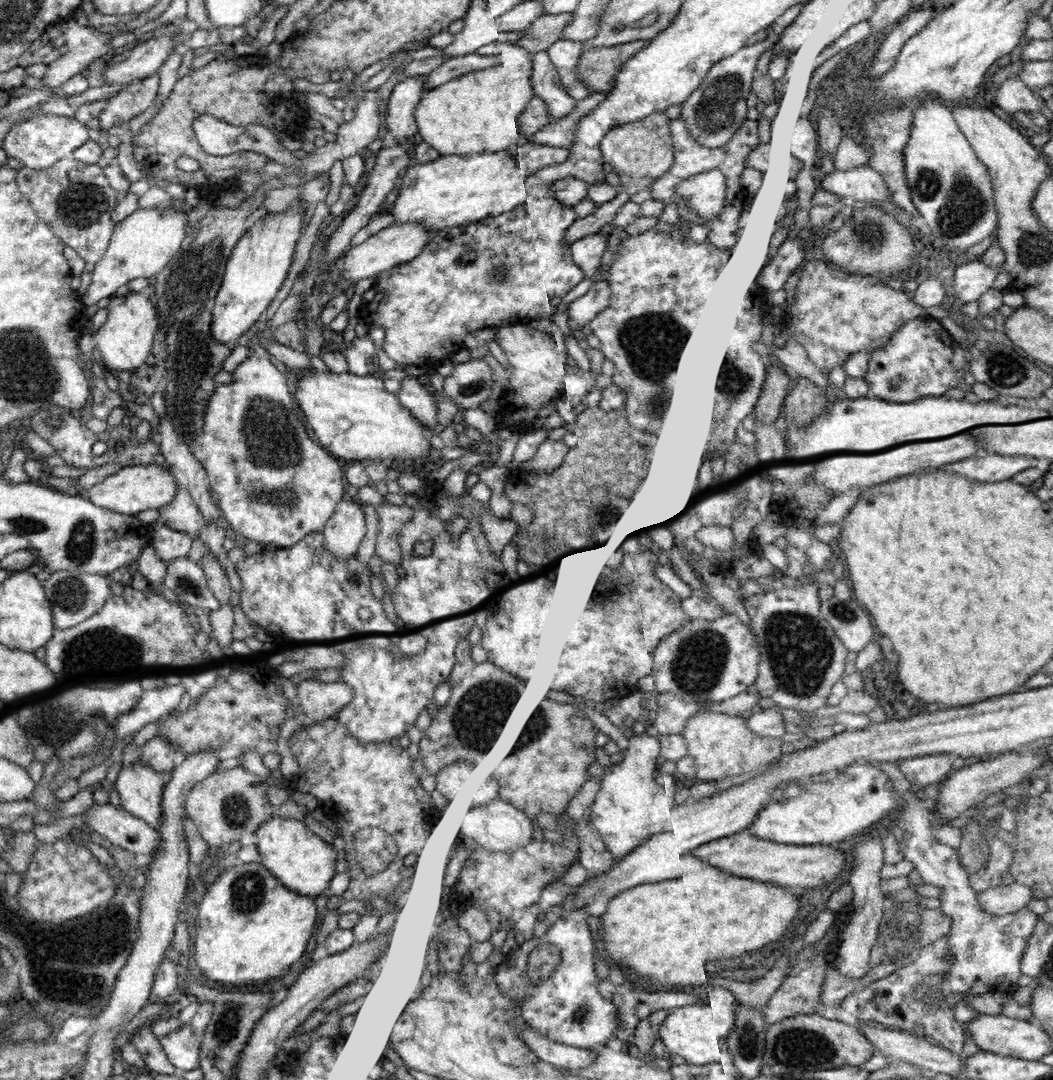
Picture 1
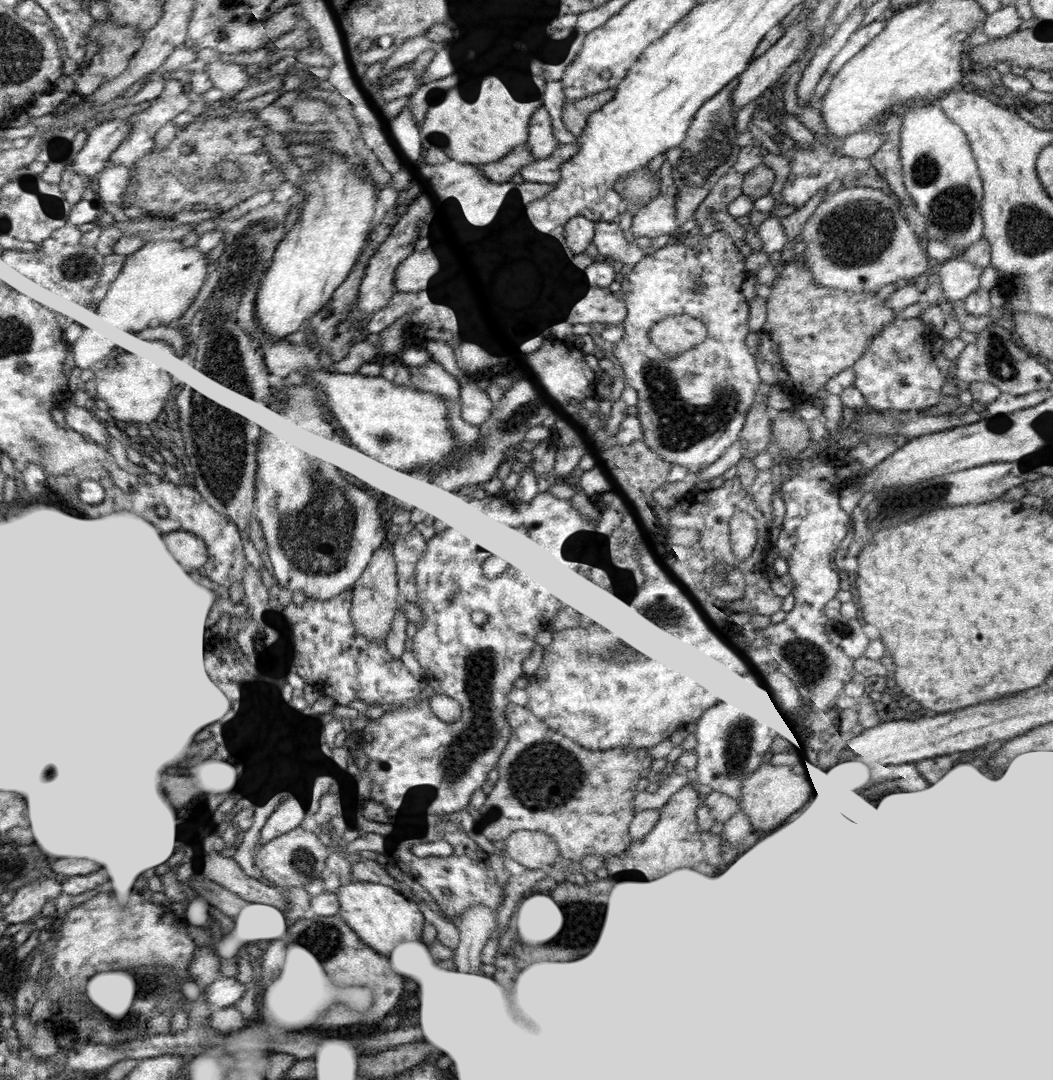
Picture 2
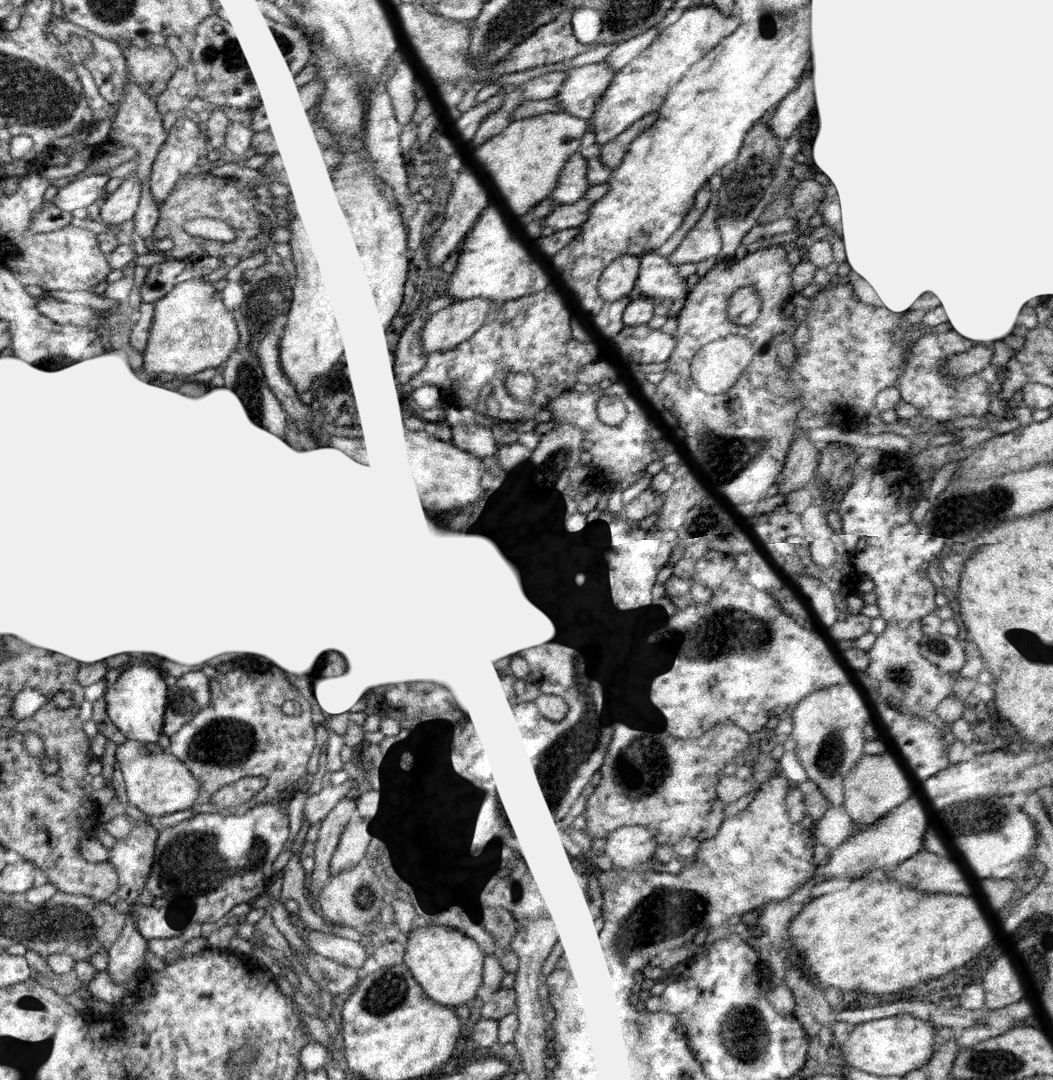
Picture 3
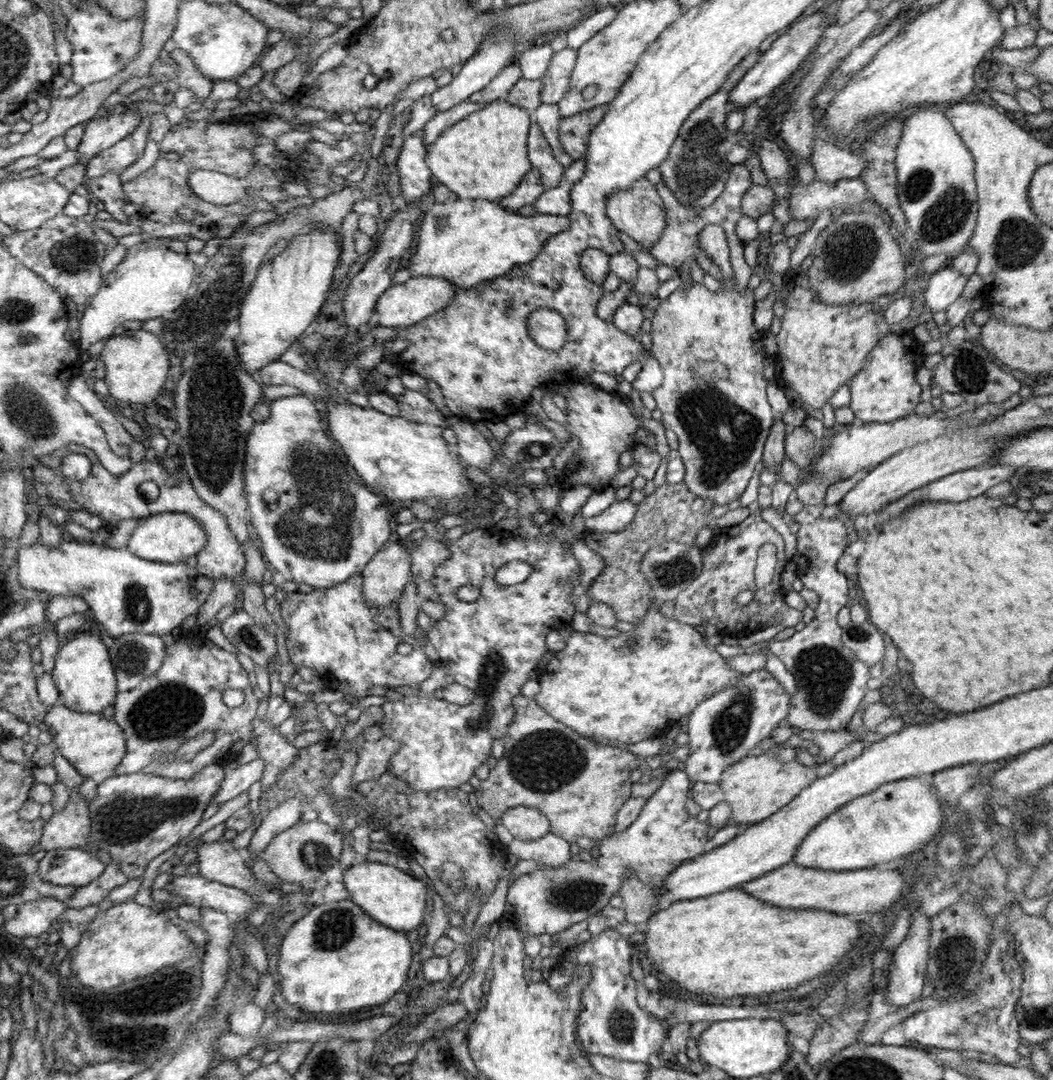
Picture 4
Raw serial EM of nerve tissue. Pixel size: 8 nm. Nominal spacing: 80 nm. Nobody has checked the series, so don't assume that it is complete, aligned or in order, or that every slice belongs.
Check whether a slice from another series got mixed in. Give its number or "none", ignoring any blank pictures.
none

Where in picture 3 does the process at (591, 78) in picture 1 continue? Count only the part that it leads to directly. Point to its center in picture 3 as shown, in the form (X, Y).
(613, 153)

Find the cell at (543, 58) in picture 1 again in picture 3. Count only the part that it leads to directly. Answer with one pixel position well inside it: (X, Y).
(572, 186)

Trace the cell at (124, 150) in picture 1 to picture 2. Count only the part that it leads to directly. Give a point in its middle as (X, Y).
(112, 180)

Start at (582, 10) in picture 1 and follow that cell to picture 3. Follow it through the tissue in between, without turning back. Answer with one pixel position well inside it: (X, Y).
(583, 88)

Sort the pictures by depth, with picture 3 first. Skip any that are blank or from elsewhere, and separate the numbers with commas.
3, 2, 4, 1

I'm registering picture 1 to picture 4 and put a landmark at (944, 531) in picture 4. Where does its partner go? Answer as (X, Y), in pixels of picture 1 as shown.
(956, 517)

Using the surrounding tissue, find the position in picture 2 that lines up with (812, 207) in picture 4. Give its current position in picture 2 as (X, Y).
(816, 187)

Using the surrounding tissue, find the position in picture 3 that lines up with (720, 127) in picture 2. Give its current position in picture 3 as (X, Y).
(774, 140)

